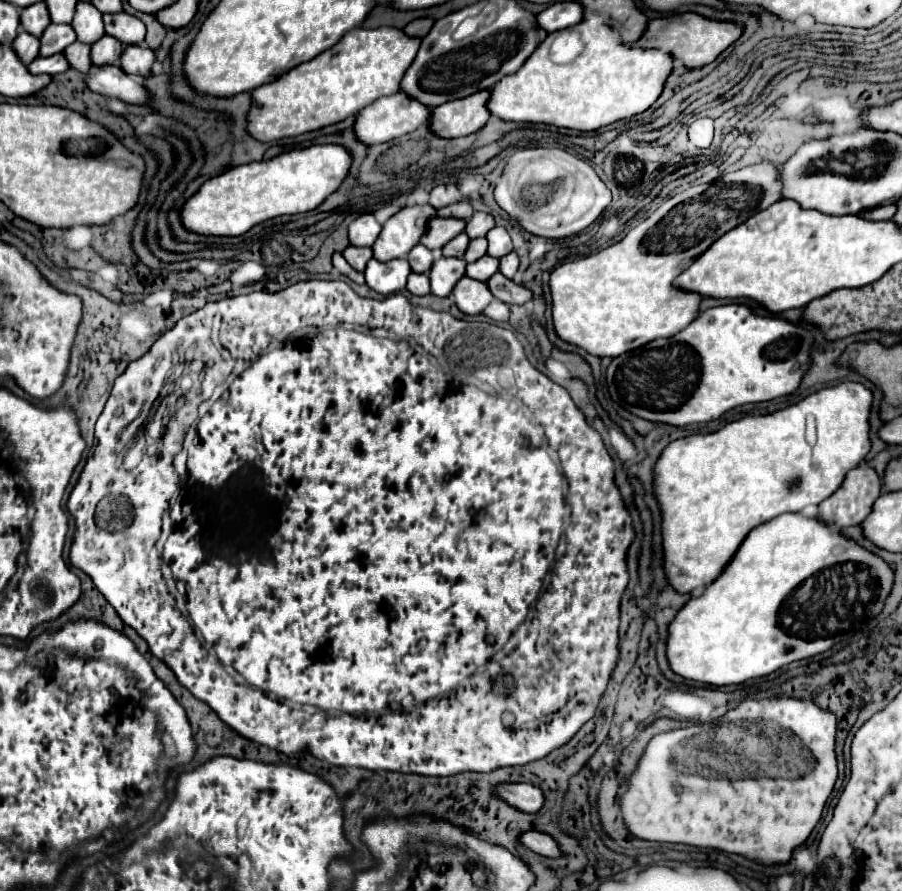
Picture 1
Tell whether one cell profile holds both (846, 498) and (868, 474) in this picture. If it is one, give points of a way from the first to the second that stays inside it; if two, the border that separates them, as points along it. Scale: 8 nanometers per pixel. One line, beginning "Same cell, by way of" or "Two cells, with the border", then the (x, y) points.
Same cell, by way of (855, 484)

